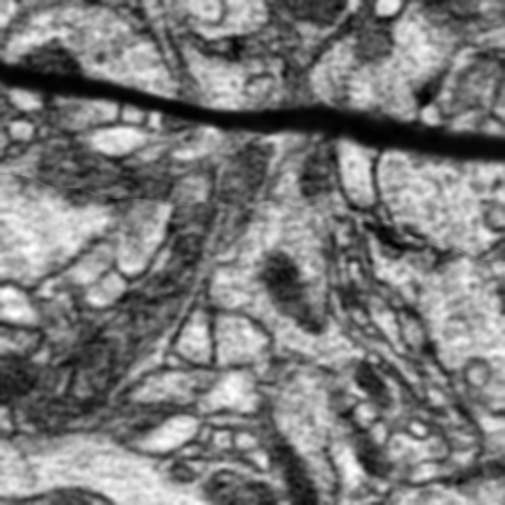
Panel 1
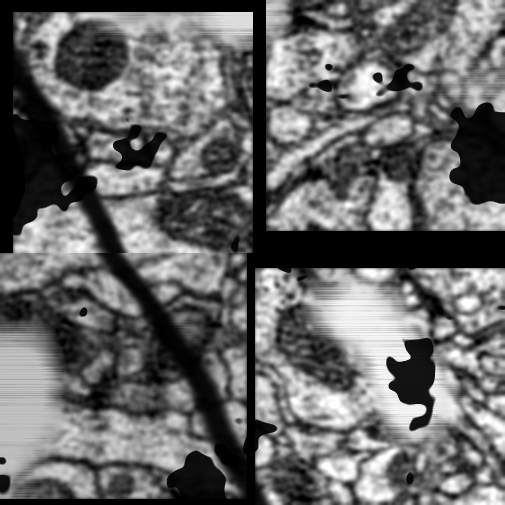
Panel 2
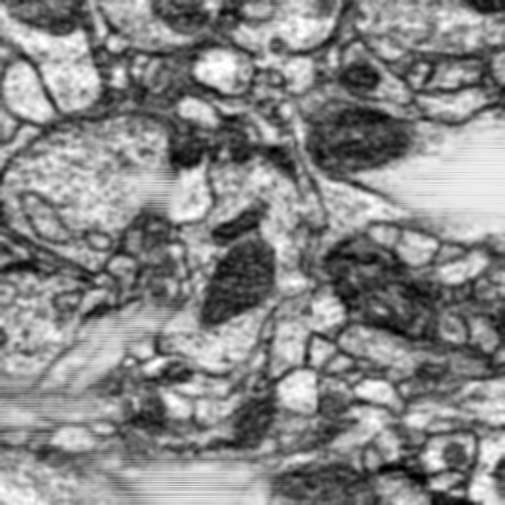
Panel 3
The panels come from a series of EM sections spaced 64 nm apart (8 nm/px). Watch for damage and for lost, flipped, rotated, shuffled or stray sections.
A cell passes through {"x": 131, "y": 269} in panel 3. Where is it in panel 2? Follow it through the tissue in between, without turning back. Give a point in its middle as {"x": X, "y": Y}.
{"x": 443, "y": 328}

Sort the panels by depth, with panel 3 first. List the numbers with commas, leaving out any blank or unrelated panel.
3, 2, 1

